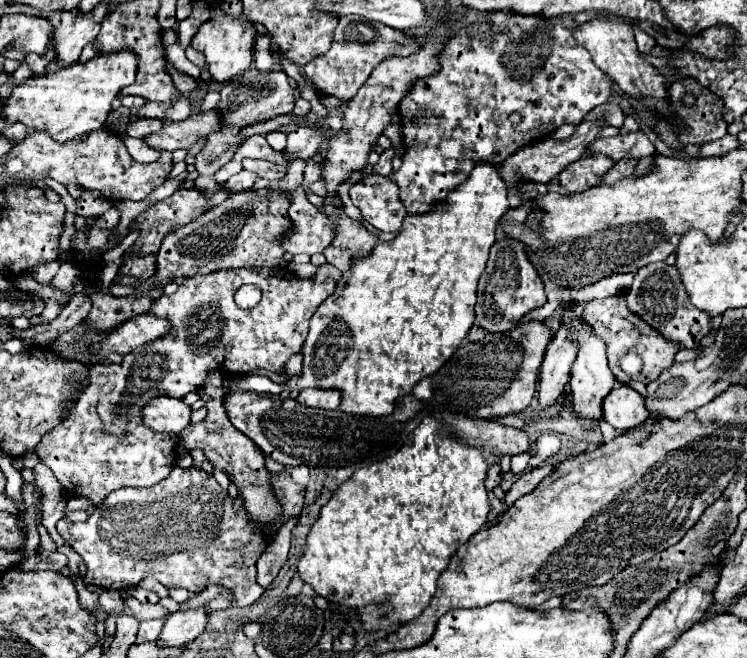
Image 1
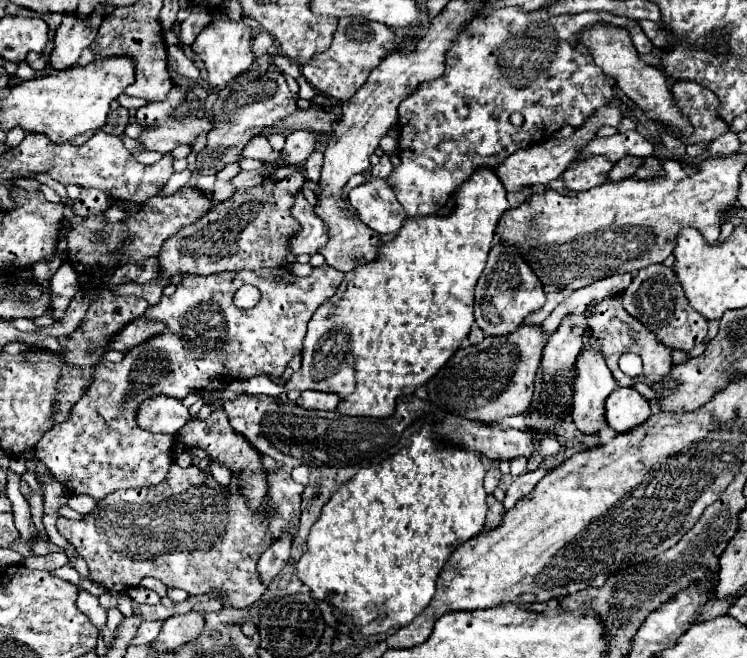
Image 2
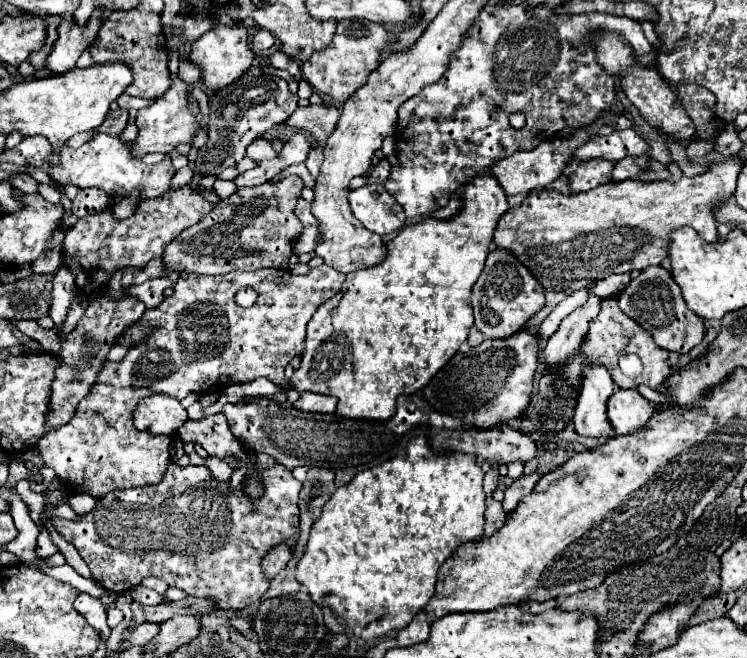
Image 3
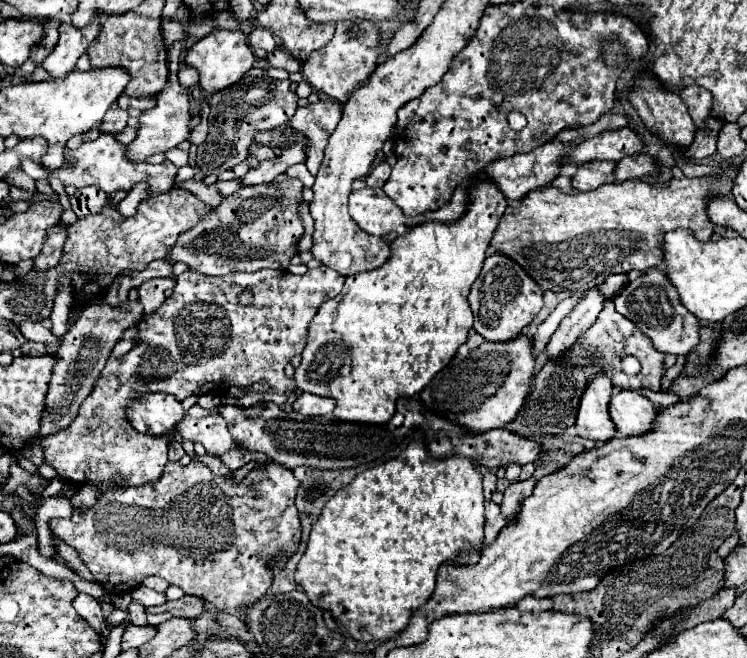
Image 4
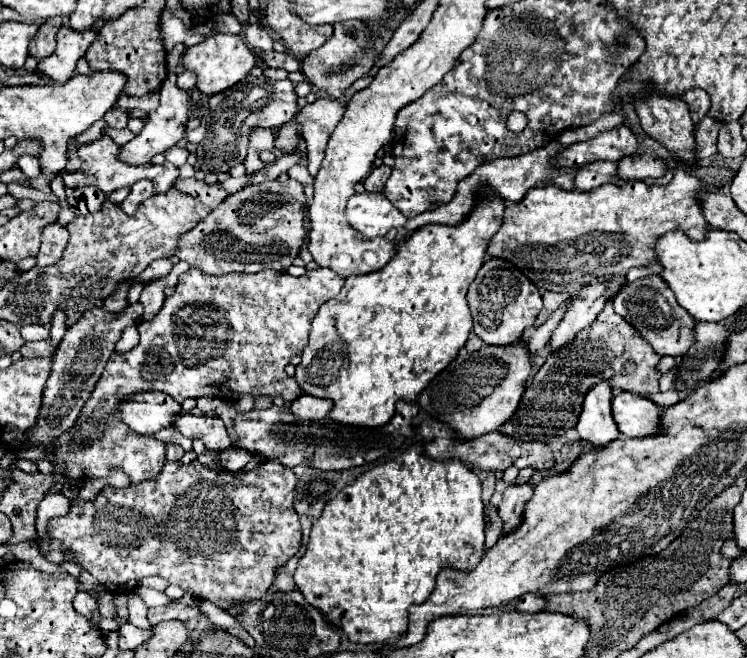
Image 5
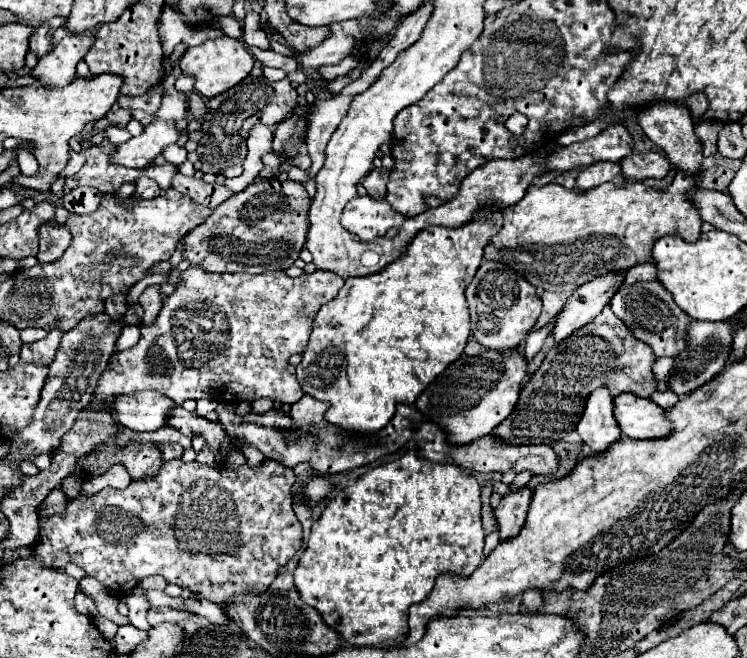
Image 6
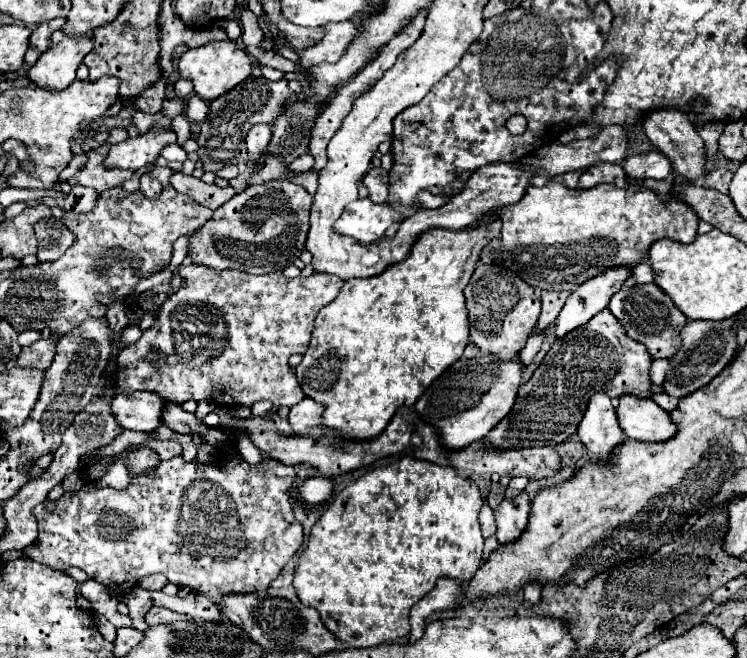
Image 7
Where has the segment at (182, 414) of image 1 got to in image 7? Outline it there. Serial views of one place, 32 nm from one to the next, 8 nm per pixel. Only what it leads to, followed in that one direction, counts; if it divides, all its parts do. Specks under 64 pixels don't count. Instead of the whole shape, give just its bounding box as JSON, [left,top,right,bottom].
[112,392,166,432]

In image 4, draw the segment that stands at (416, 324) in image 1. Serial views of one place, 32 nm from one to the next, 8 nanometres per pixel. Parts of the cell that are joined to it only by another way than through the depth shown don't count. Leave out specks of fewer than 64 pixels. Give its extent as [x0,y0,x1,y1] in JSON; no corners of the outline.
[294,180,506,424]

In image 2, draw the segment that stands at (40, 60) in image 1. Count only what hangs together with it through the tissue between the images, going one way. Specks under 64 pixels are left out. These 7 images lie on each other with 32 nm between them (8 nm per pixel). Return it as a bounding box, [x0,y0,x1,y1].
[28,48,50,72]

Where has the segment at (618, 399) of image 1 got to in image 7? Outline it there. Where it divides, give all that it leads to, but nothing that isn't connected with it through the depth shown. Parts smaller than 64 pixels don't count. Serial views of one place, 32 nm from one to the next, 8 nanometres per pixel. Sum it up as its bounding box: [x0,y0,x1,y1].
[616,396,676,442]

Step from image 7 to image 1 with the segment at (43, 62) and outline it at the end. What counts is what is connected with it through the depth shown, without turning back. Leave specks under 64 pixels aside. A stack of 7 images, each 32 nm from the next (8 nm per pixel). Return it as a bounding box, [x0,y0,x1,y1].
[54,4,108,66]

